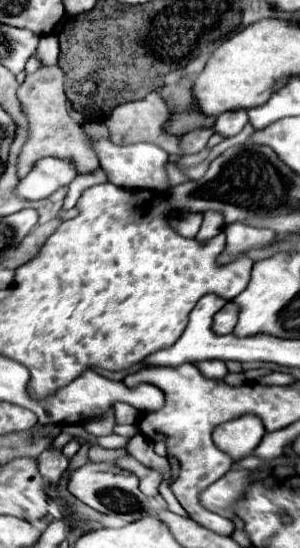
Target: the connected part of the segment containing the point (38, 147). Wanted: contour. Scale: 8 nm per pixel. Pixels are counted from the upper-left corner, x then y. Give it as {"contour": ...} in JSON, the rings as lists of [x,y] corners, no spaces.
{"contour":[[[42,67],[32,75],[26,75],[26,81],[18,89],[18,101],[22,107],[22,113],[28,119],[28,139],[22,147],[22,153],[18,157],[18,177],[28,173],[36,159],[42,157],[56,157],[70,161],[78,175],[92,173],[98,169],[98,159],[88,145],[86,137],[82,135],[80,123],[72,121],[66,113],[66,95],[64,95],[64,73],[60,67]]]}

